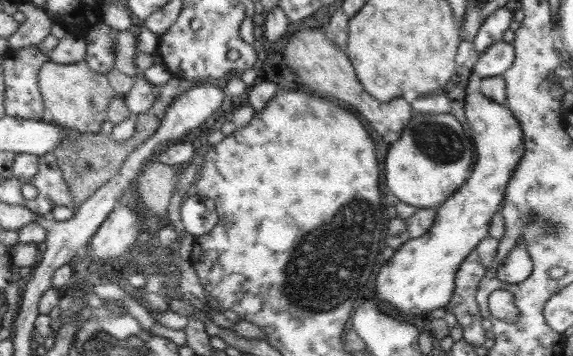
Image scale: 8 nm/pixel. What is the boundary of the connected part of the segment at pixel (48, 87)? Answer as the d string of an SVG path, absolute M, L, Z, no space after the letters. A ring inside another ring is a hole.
M85 59L75 64L45 62L39 68L38 84L43 105L58 125L77 130L81 134L99 134L101 124L107 120L109 101L117 95L107 81L107 74L93 71Z

